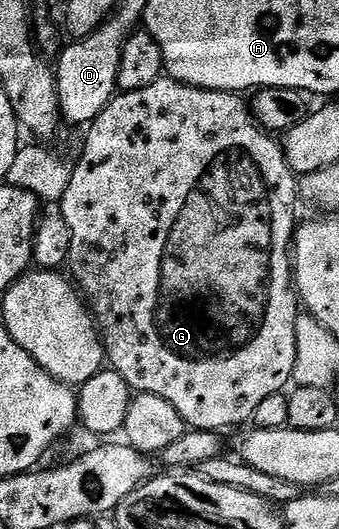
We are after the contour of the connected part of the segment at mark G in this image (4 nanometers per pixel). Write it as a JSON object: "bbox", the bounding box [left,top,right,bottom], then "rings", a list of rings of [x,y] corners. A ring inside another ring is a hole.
{"bbox":[60,77,300,433],"rings":[[[169,77],[157,79],[155,83],[144,89],[115,94],[114,98],[110,100],[110,104],[94,118],[93,123],[89,124],[87,131],[90,132],[86,135],[86,144],[82,147],[82,156],[79,157],[78,164],[76,162],[73,164],[68,189],[62,200],[60,200],[60,214],[64,217],[64,221],[68,221],[68,229],[72,229],[72,249],[68,260],[68,271],[88,304],[88,310],[94,317],[98,334],[102,336],[102,344],[106,347],[107,364],[116,373],[120,373],[120,377],[124,377],[124,381],[128,381],[131,392],[164,397],[164,401],[168,401],[168,405],[172,405],[172,409],[176,409],[176,413],[180,413],[180,417],[184,417],[187,428],[195,431],[222,433],[225,427],[238,429],[249,424],[253,420],[257,407],[267,397],[283,394],[291,386],[294,377],[294,366],[296,365],[296,321],[300,314],[300,300],[292,282],[292,244],[296,224],[299,222],[300,179],[288,165],[288,161],[282,152],[281,142],[271,132],[263,131],[254,122],[254,114],[250,111],[250,104],[241,94],[233,91],[213,91],[203,87],[193,87],[187,83],[177,83],[175,79]]]}

